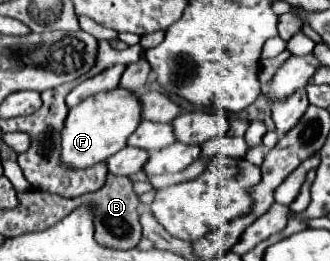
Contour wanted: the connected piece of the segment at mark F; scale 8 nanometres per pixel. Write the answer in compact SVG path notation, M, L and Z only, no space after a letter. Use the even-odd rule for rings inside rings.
M124 88L100 92L88 96L84 102L74 106L66 118L62 130L62 162L70 168L88 168L92 164L108 160L112 154L126 146L128 136L142 122L142 106L136 94Z

